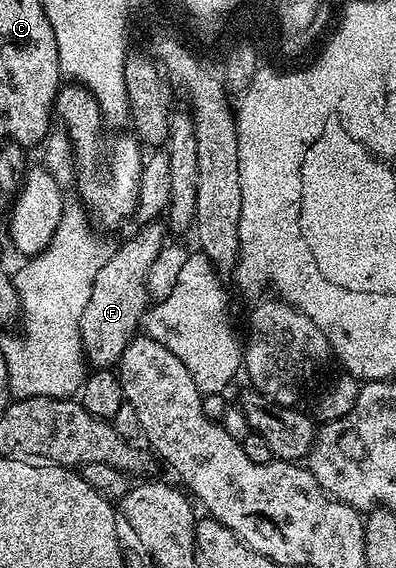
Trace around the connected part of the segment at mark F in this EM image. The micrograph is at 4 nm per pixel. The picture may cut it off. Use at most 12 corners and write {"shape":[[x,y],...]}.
{"shape":[[145,223],[94,277],[80,347],[117,366],[150,306],[146,273],[166,242]]}

